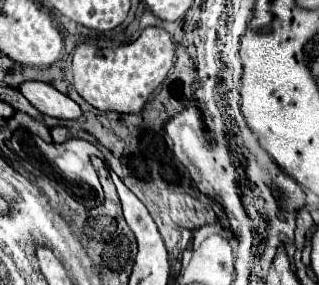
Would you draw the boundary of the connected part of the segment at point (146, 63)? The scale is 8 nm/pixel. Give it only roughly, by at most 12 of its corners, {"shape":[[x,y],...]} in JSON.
{"shape":[[160,27],[128,45],[78,45],[78,95],[98,111],[140,113],[174,65]]}

